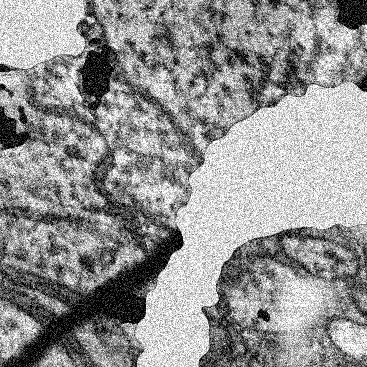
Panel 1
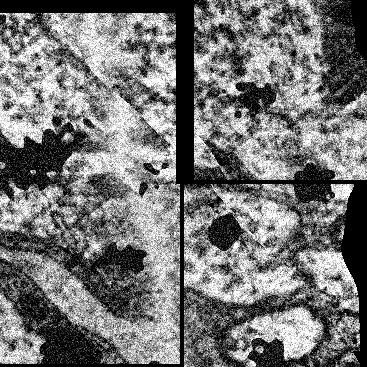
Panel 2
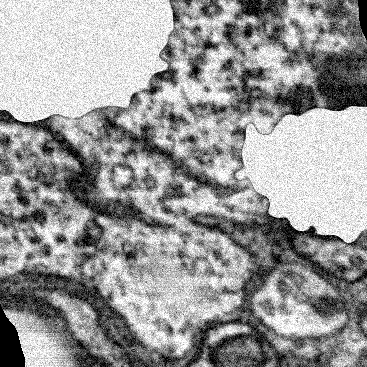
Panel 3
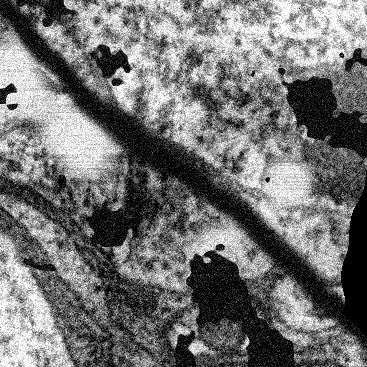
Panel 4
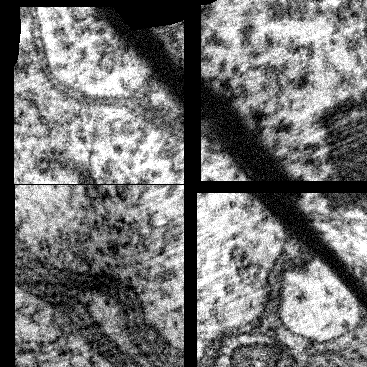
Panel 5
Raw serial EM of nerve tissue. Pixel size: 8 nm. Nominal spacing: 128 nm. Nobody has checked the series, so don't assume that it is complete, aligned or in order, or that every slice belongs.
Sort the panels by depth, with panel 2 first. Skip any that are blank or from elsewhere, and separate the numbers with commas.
2, 4, 1, 3, 5

